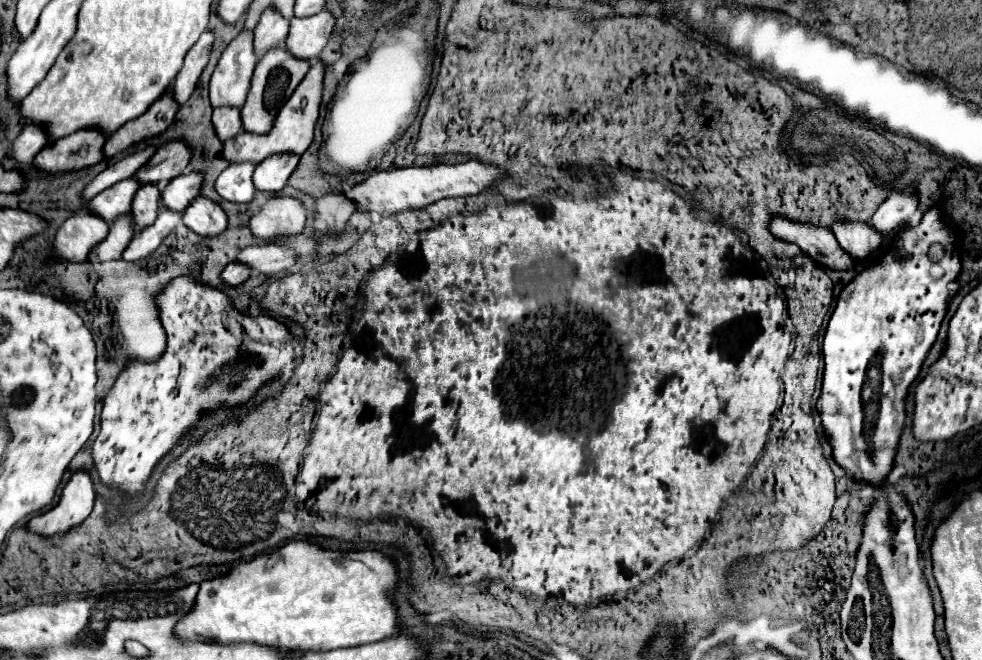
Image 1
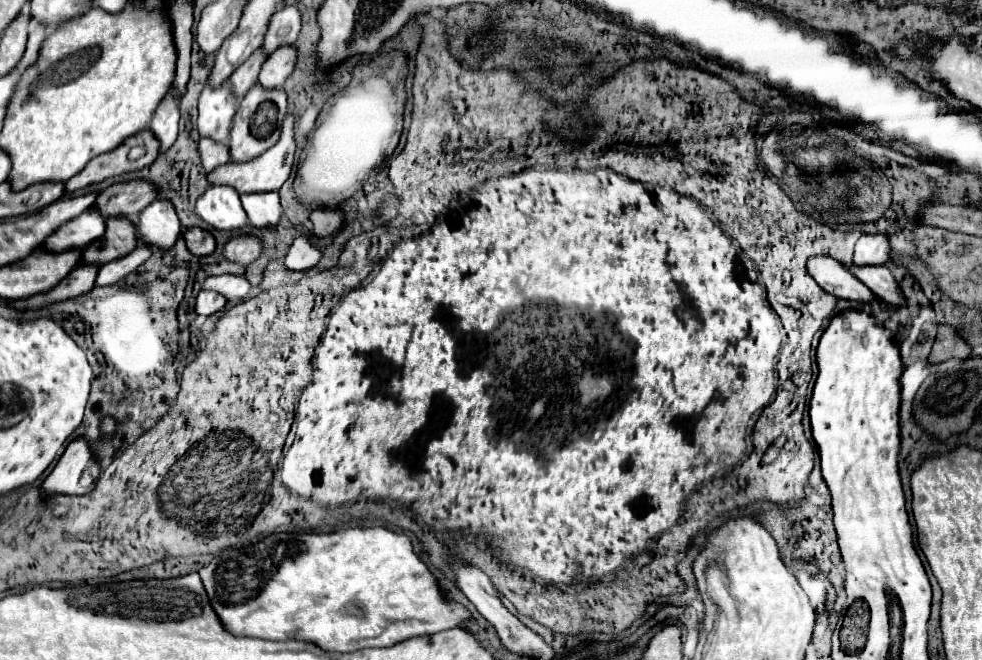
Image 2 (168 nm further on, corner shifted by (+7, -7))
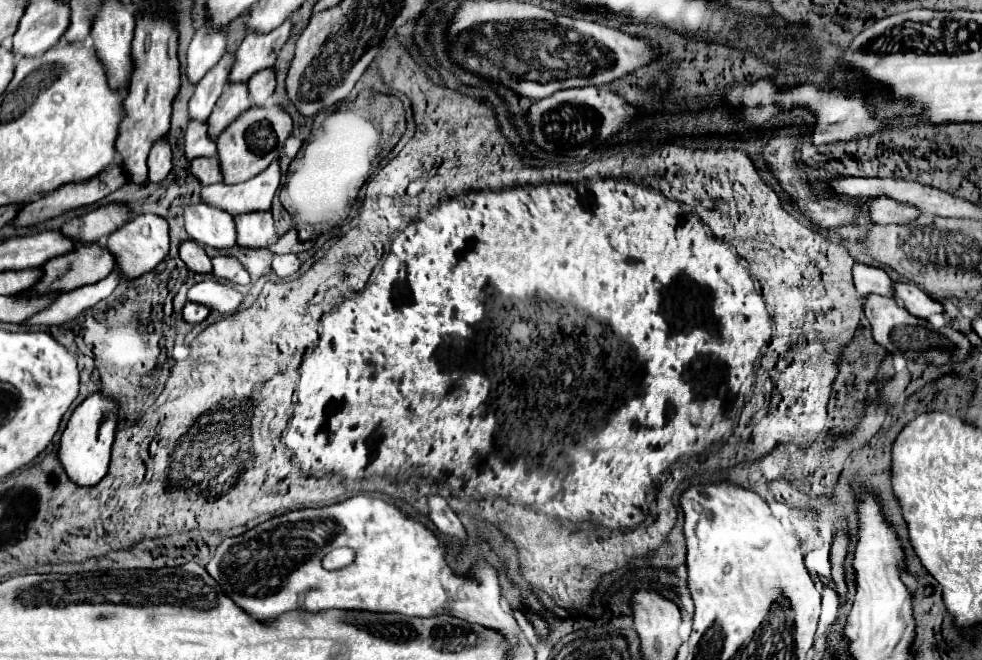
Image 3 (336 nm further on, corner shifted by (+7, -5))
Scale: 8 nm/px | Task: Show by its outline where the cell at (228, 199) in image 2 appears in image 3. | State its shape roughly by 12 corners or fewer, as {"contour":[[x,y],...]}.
{"contour":[[199,202],[185,208],[185,230],[199,246],[235,246],[233,216]]}

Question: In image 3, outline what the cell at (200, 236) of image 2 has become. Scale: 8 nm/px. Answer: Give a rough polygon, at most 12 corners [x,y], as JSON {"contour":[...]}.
{"contour":[[187,240],[179,248],[185,266],[197,274],[211,272],[205,250]]}

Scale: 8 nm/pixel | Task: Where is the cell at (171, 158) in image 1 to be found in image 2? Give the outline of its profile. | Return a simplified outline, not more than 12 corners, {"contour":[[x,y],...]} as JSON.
{"contour":[[147,180],[117,182],[95,206],[105,216],[135,218],[157,198]]}

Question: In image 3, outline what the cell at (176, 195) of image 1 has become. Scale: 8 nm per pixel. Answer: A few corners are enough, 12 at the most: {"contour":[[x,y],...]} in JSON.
{"contour":[[135,216],[107,236],[123,280],[151,272],[169,252],[161,216]]}

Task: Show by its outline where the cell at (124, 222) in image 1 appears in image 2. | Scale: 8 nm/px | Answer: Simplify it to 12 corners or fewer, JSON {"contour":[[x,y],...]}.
{"contour":[[97,264],[71,270],[55,290],[15,300],[15,308],[41,308],[85,294],[95,286]]}

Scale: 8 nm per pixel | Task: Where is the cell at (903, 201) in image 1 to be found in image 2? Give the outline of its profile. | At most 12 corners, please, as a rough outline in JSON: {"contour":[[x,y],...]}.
{"contour":[[861,234],[855,264],[885,264],[887,234]]}

